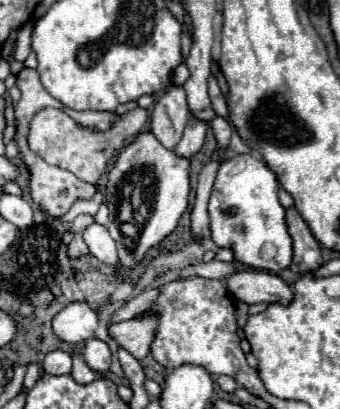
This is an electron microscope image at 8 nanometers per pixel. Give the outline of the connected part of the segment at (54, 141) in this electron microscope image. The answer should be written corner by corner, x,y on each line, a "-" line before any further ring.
45,108
39,114
35,114
33,122
31,122
31,130
29,130
29,146
35,154
39,154
45,162
59,166
63,170
69,170
71,174
75,174
79,180
95,184
99,180
99,176
105,172
109,160
113,158
115,152
119,152
125,146
125,140
129,140
131,136
139,134
141,126
147,120
147,110
145,108
133,108
125,114
121,114
113,126
109,130
99,132
91,132
89,128
79,126
73,118
69,118
63,110
57,108

